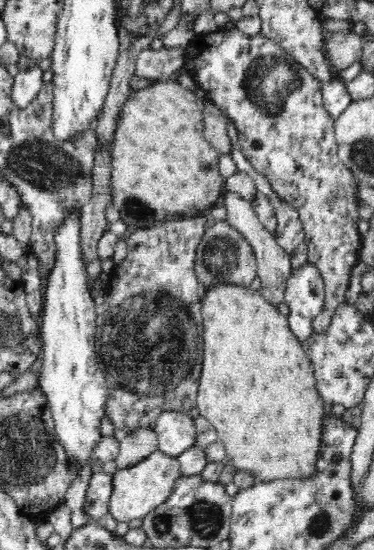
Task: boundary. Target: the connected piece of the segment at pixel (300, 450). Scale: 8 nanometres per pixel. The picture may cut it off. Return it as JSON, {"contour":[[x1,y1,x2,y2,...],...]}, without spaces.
{"contour":[[225,281,206,289,201,296,201,313,205,346,196,406,200,416,216,430,228,461,238,471,251,475,255,482,312,477,317,470,321,428,326,412,311,361,288,327,287,317,281,315,275,305,264,300,262,294]]}

